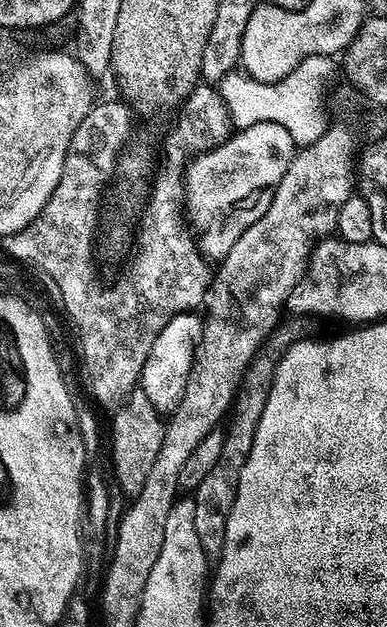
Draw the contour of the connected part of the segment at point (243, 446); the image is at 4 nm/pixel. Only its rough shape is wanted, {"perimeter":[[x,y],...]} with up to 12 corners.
{"perimeter":[[268,386],[244,390],[221,457],[193,491],[193,523],[208,558],[225,523]]}

